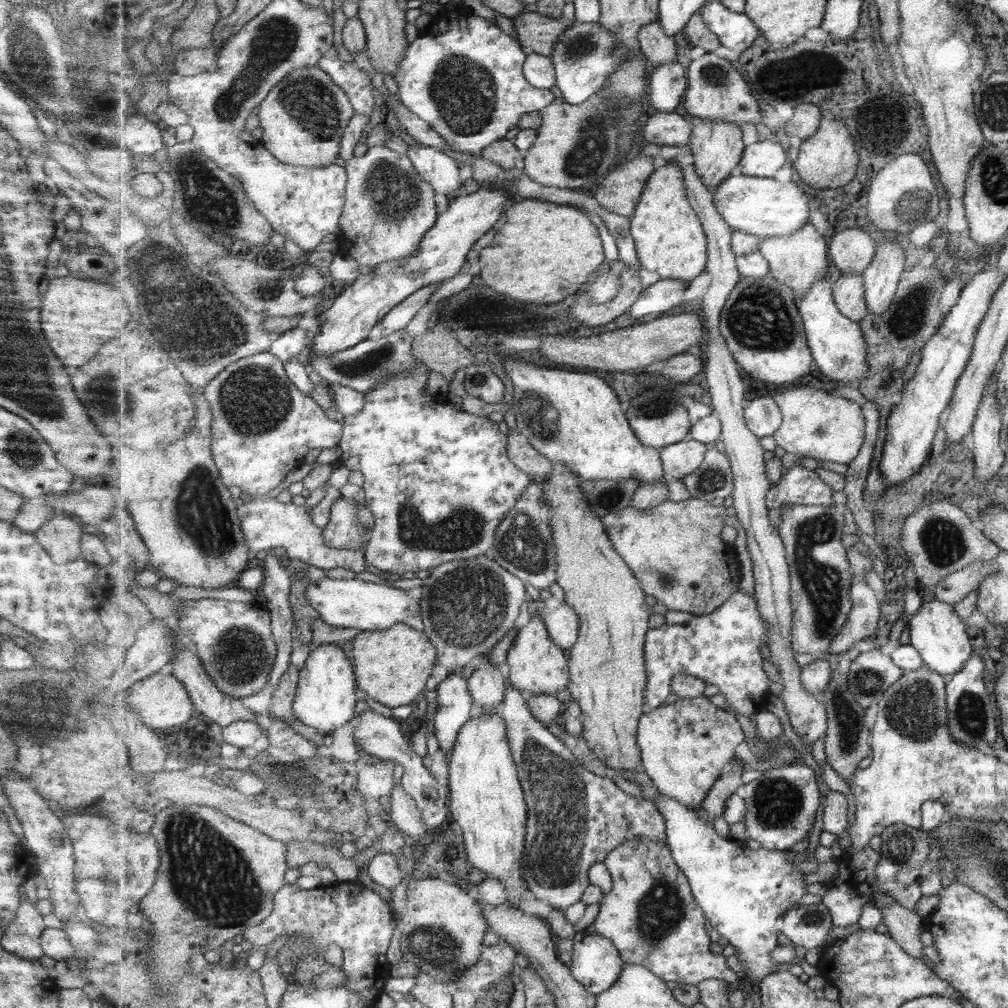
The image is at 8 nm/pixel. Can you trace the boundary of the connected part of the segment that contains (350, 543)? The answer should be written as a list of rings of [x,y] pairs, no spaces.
[[[345,496],[331,506],[330,522],[324,531],[327,546],[332,549],[365,548],[368,542],[365,535],[369,529],[365,531],[359,524],[357,511],[357,504]]]

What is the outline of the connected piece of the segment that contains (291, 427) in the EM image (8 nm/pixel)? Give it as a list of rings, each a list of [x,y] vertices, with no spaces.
[[[270,351],[247,356],[225,368],[204,389],[214,415],[212,456],[227,488],[231,486],[240,488],[239,498],[242,500],[242,506],[245,506],[246,501],[257,500],[259,496],[265,494],[267,498],[276,498],[269,497],[269,492],[275,491],[293,468],[304,464],[304,458],[309,454],[309,450],[336,448],[344,435],[343,422],[331,420],[311,396],[304,394],[290,380],[284,363]]]

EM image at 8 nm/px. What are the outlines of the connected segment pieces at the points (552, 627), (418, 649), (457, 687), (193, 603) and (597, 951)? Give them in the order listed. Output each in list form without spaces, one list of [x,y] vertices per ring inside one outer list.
[[[565,602],[543,618],[553,642],[561,648],[572,649],[578,641],[581,620],[577,611]]]
[[[397,623],[387,630],[360,631],[352,646],[354,672],[361,694],[390,708],[407,705],[419,707],[427,680],[433,674],[440,654],[425,631]]]
[[[460,673],[449,674],[445,680],[439,682],[436,687],[437,692],[437,706],[434,713],[434,728],[435,736],[439,742],[439,748],[443,754],[447,756],[447,761],[451,755],[449,750],[454,748],[455,742],[461,728],[471,720],[471,712],[473,712],[473,696],[468,688],[469,679],[463,678]]]
[[[201,598],[198,600],[183,600],[185,606],[183,608],[179,608],[179,618],[178,626],[180,628],[180,632],[182,636],[188,638],[188,642],[195,649],[197,655],[201,657],[201,662],[206,672],[213,678],[215,681],[215,685],[223,691],[223,693],[227,695],[231,695],[237,698],[243,698],[245,696],[253,696],[253,694],[259,694],[263,688],[267,688],[269,684],[269,677],[271,676],[273,666],[276,662],[277,653],[278,653],[278,644],[276,641],[275,630],[272,628],[272,613],[269,612],[269,609],[266,606],[261,605],[261,603],[257,603],[254,600],[249,602],[238,602],[238,601],[227,601],[222,599],[213,599],[213,598]]]
[[[593,925],[577,932],[573,940],[573,976],[593,994],[609,990],[626,963],[615,944],[596,934]]]

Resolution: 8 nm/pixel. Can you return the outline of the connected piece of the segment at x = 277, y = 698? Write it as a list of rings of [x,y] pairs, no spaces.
[[[290,668],[290,670],[281,678],[281,682],[274,690],[271,696],[269,711],[272,715],[285,720],[297,720],[293,702],[297,698],[297,690],[300,687],[300,670]]]

